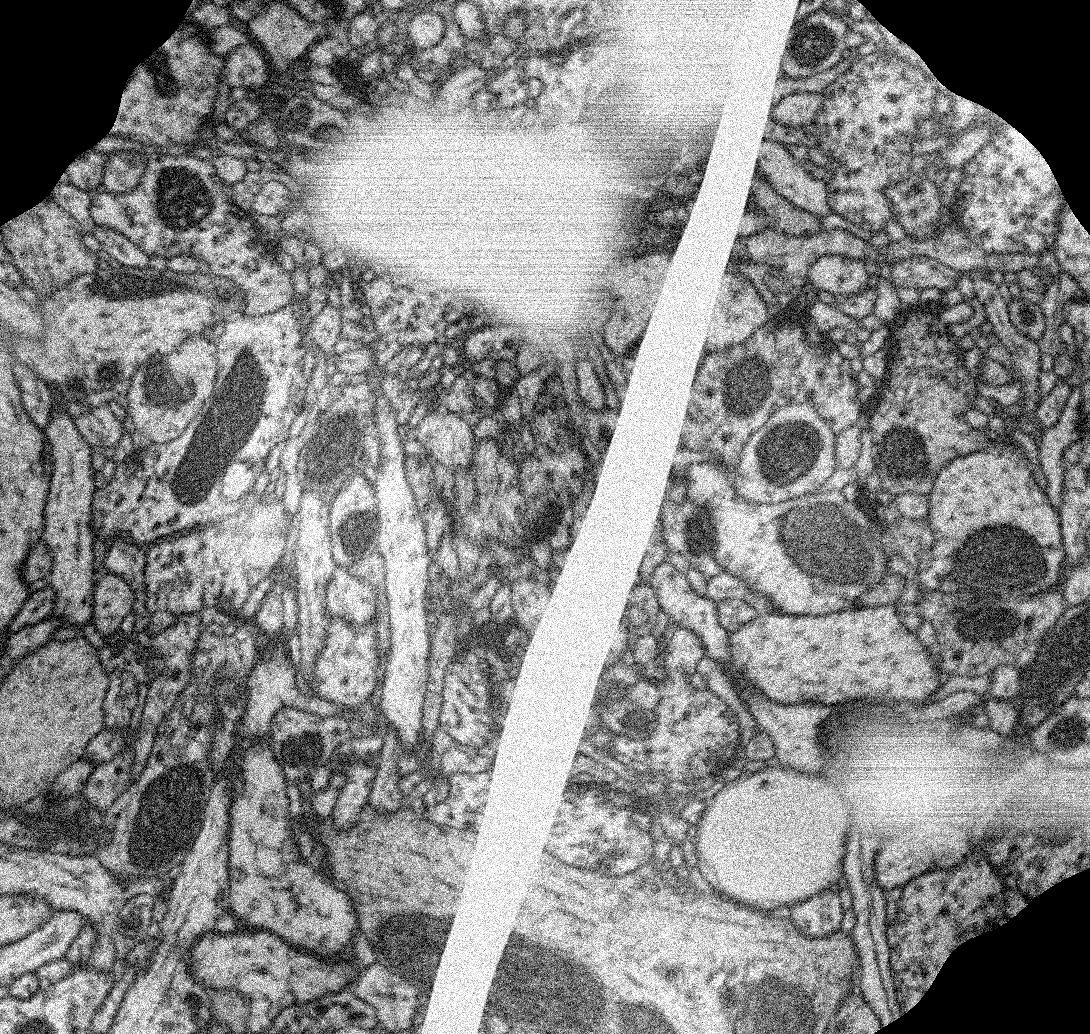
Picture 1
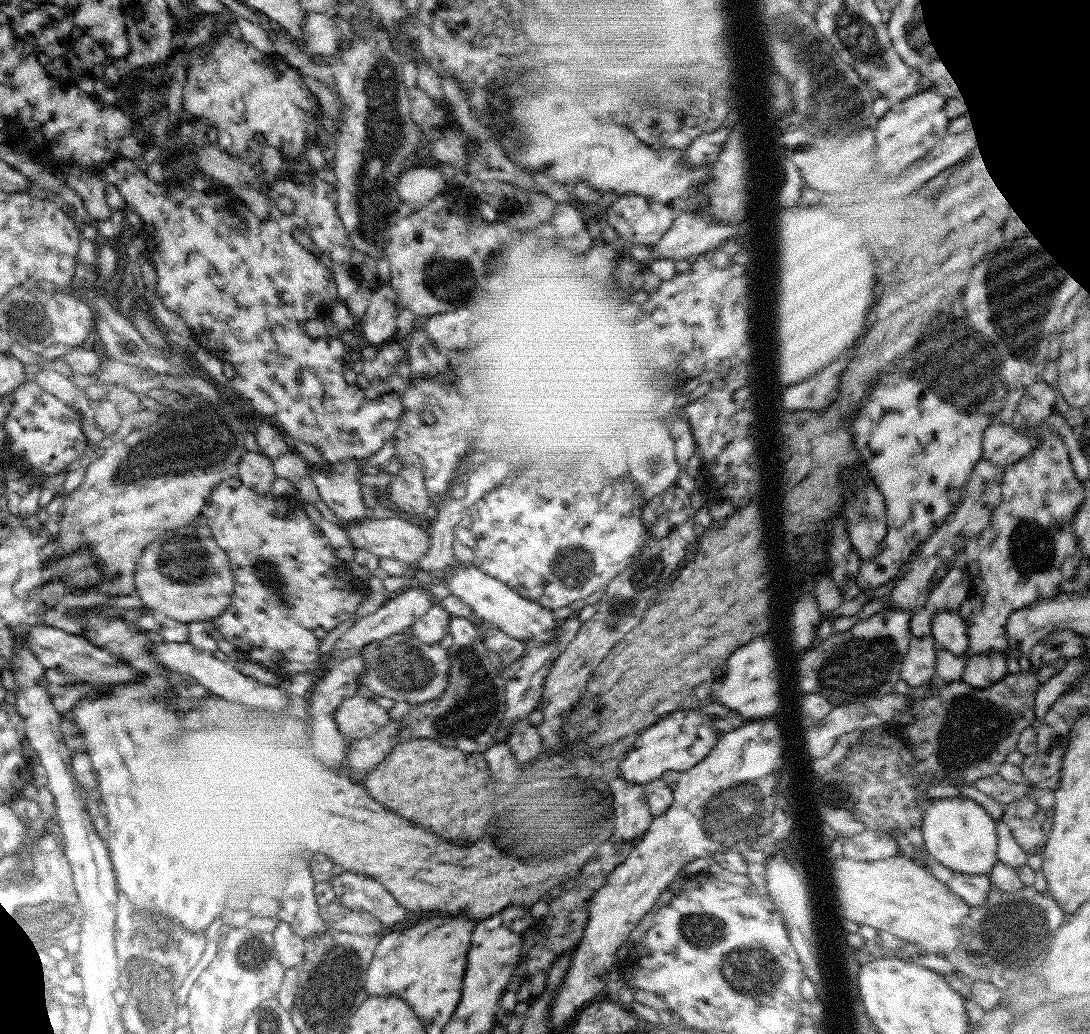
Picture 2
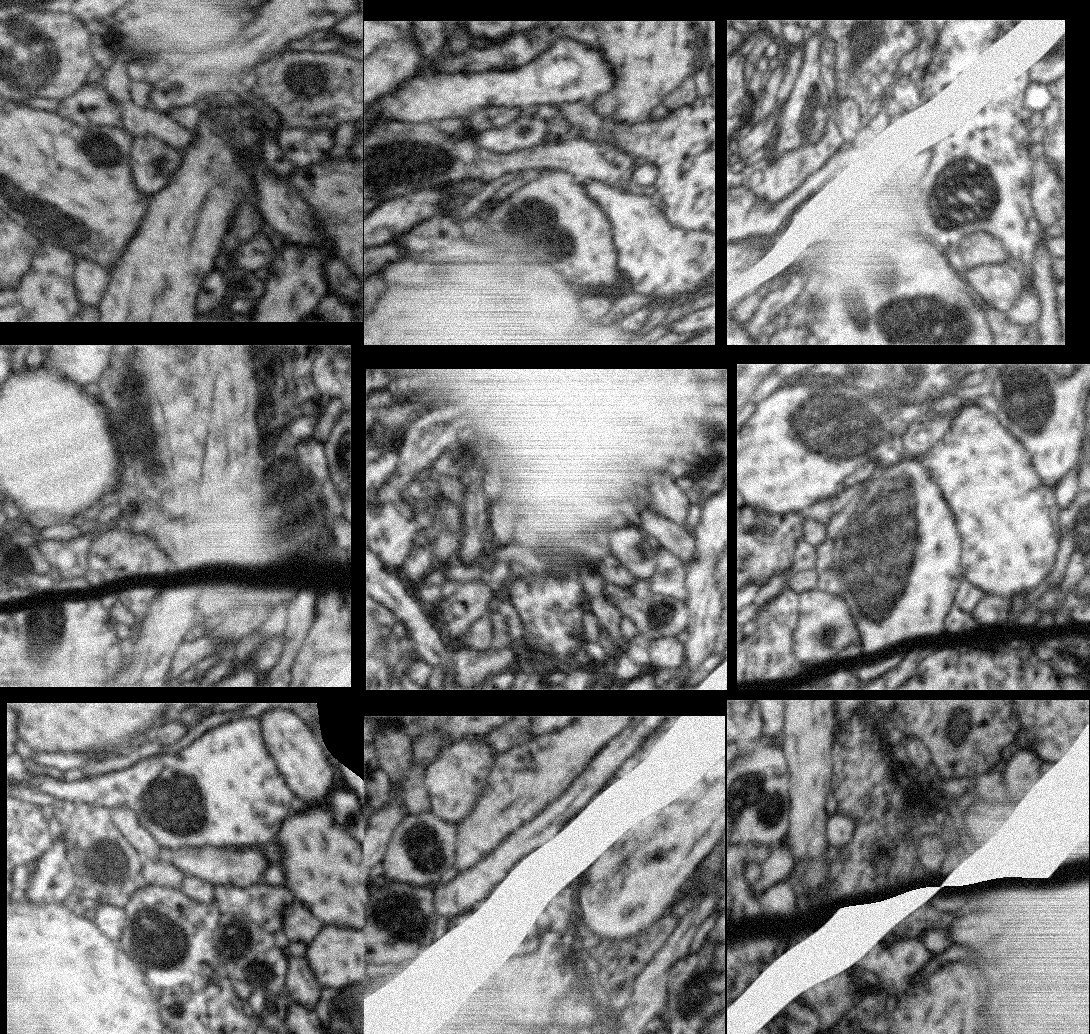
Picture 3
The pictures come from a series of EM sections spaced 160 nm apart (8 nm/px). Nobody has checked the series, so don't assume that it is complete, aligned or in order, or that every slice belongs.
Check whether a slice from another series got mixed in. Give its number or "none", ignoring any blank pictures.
none

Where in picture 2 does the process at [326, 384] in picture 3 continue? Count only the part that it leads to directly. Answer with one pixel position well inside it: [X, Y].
[951, 632]

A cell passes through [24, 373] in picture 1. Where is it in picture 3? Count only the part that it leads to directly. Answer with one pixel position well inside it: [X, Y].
[153, 163]

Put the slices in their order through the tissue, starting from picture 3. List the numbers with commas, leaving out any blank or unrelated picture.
3, 1, 2

